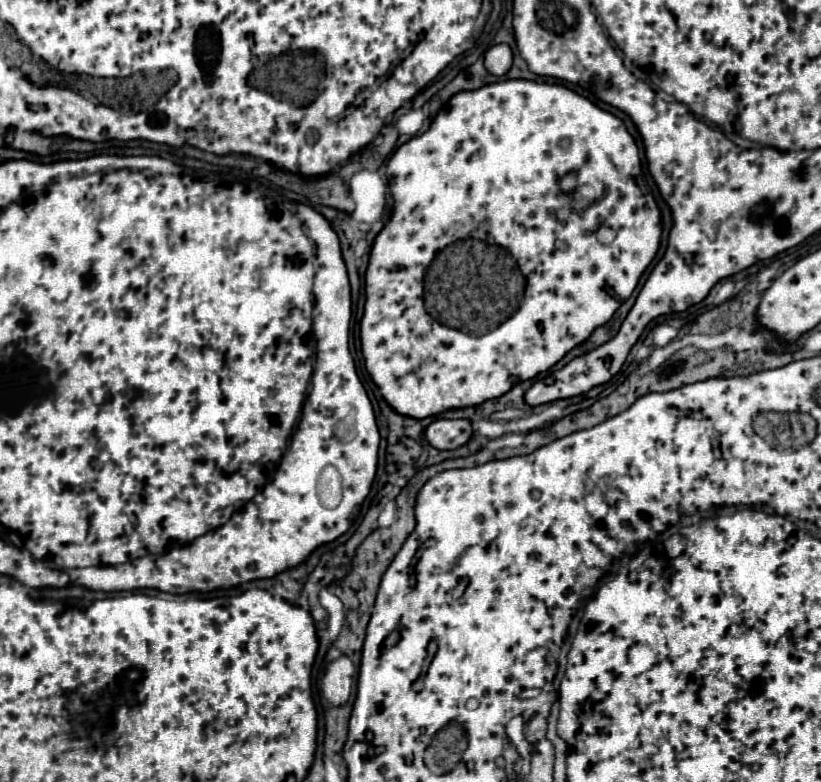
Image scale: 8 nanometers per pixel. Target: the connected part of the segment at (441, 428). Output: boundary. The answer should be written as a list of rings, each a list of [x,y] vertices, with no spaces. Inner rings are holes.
[[[434,420],[426,430],[424,436],[430,446],[438,450],[456,450],[464,446],[472,436],[470,420]]]

